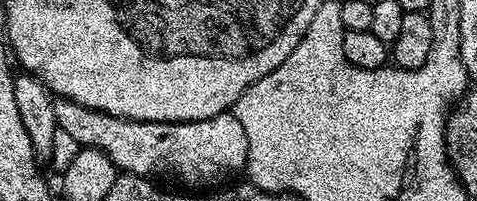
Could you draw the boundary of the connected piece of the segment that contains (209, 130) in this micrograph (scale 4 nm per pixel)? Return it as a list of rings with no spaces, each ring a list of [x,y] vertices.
[[[58,99],[54,114],[58,127],[68,131],[81,148],[99,149],[119,171],[130,175],[159,179],[171,173],[186,185],[214,185],[229,173],[246,168],[248,135],[230,111],[199,121],[129,121]]]

